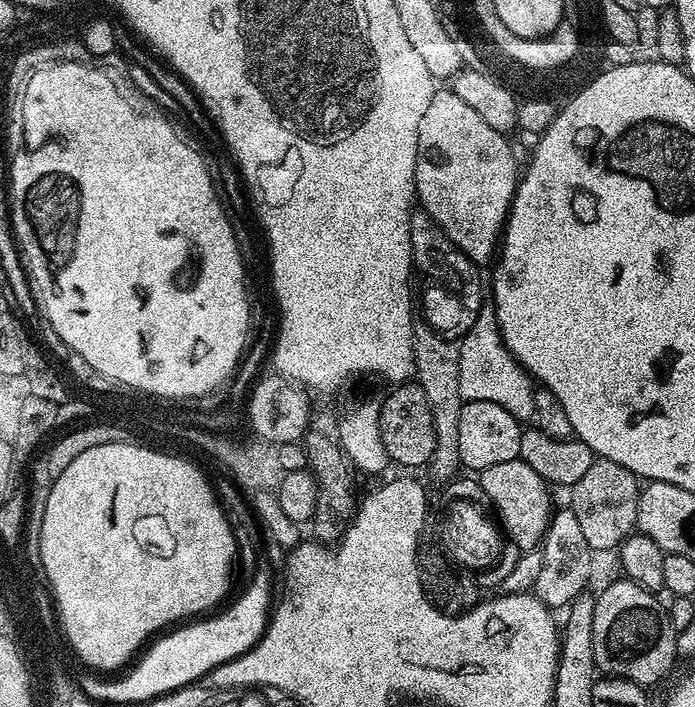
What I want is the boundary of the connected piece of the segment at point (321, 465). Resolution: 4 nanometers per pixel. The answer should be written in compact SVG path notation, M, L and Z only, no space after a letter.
M309 430L304 433L302 443L308 459L307 471L311 472L316 480L316 512L312 515L310 529L312 528L313 534L316 535L313 537L319 543L331 545L344 535L358 507L356 484L352 481L354 469L344 455L344 449L326 433Z

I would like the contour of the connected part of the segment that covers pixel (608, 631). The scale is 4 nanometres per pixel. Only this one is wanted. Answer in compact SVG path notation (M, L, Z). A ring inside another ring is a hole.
M619 578L613 584L608 584L605 586L601 592L598 592L596 596L596 605L594 606L594 662L596 663L597 673L603 674L604 676L621 676L623 680L629 680L635 684L642 684L645 686L651 686L651 684L656 684L668 671L672 668L672 663L678 660L676 655L676 633L678 629L670 622L668 617L668 609L666 607L665 601L660 601L661 598L657 593L646 590L642 586L638 586L632 580L627 578Z

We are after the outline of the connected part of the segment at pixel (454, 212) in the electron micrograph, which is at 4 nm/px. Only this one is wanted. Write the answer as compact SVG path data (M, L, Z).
M437 90L430 98L430 106L426 106L426 114L422 114L422 122L418 122L418 158L416 159L416 199L419 207L438 222L438 226L450 238L455 248L460 249L473 265L480 266L488 259L491 261L497 255L498 245L504 235L504 224L508 220L508 213L512 211L512 199L516 193L518 183L518 167L511 153L512 144L509 137L503 132L494 130L494 126L488 125L472 107L466 106L458 94L451 90Z

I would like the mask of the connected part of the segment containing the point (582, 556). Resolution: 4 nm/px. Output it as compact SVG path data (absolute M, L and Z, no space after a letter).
M571 506L557 507L553 511L552 520L548 524L548 533L544 536L542 553L542 570L539 571L534 594L553 610L567 609L572 599L589 587L588 579L592 576L592 559L594 559L592 547L586 542L582 526Z

